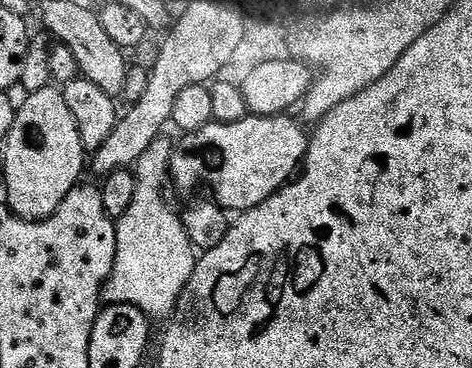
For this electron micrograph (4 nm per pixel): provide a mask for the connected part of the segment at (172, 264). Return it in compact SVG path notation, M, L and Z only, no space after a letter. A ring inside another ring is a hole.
M164 137L157 139L134 163L136 194L132 196L132 205L128 205L128 213L116 220L116 261L102 287L102 298L107 304L135 306L150 321L173 316L200 258L188 237L183 216L174 212L166 196L165 187L171 186L170 161L174 148L167 141Z

